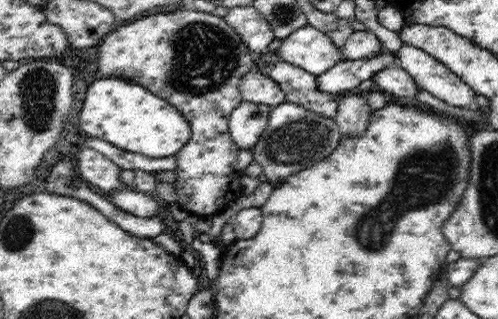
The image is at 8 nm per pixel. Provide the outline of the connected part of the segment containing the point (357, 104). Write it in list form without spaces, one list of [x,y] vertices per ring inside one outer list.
[[[353,92],[337,96],[336,101],[337,112],[335,112],[334,119],[342,134],[357,136],[359,132],[363,132],[372,112],[367,105],[366,97]]]

